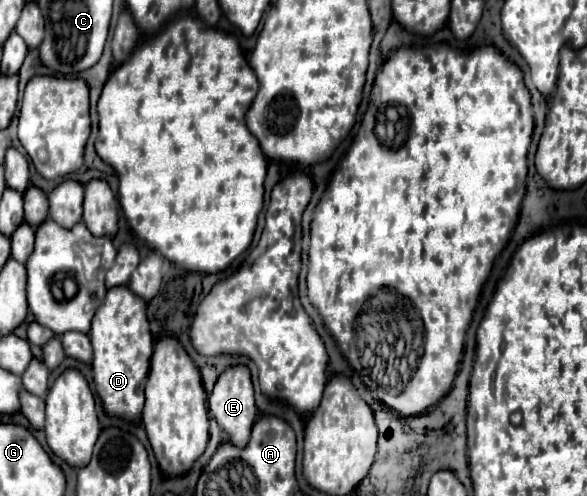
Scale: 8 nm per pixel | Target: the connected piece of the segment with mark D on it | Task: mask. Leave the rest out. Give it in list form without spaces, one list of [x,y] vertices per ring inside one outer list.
[[[128,286],[110,288],[104,304],[96,310],[90,330],[94,346],[94,384],[108,416],[118,416],[128,422],[136,422],[144,408],[144,382],[150,370],[150,358],[154,340],[148,328],[146,302],[132,294]]]

